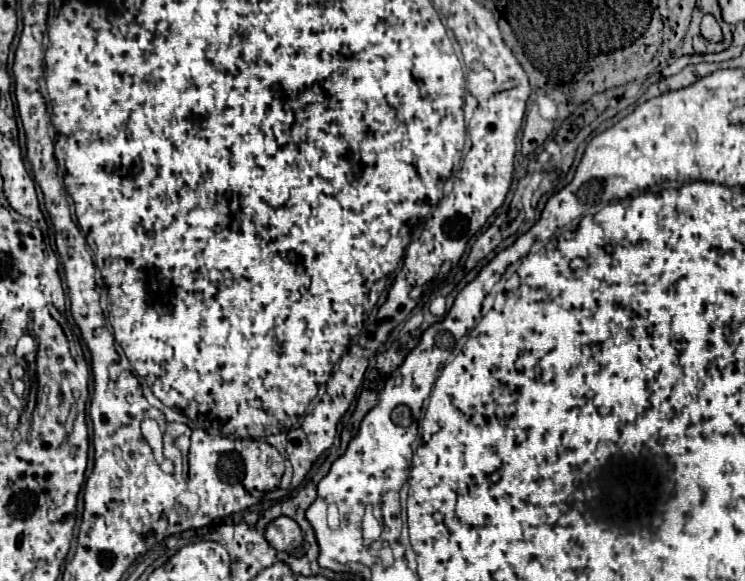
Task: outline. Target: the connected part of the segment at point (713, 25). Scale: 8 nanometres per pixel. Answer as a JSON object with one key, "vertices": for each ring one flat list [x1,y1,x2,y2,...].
{"vertices":[[706,14,702,18,702,22,700,22,700,34,706,40,710,40,710,42,720,42,722,40,722,30,720,30,718,22,714,20,714,16,710,16,710,14]]}

